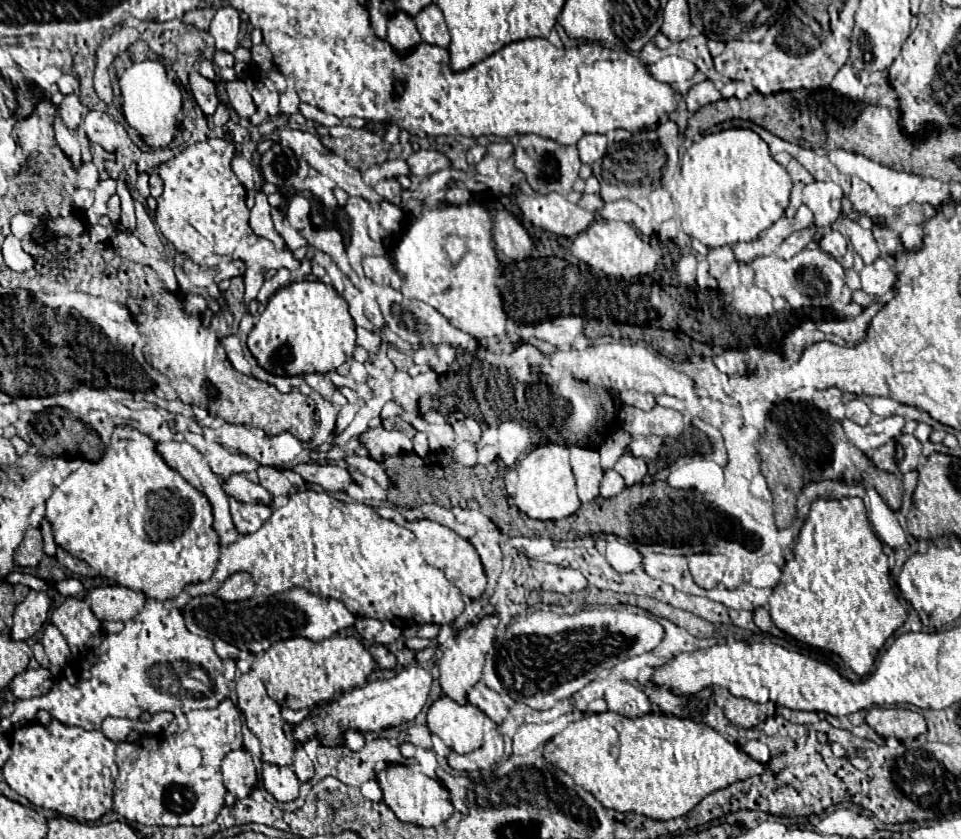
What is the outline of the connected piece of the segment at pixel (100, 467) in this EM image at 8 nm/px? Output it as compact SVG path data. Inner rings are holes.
M129 425L117 427L111 437L111 449L101 461L81 461L79 469L57 485L47 499L45 517L53 529L55 543L71 557L91 565L103 577L139 591L147 599L173 601L185 587L207 581L219 559L219 539L213 529L207 499L197 491L185 493L183 497L175 477L177 473L163 463L149 437Z

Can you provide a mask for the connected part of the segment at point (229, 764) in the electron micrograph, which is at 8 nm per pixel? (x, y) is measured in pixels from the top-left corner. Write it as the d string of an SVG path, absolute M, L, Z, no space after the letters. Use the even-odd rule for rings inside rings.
M243 749L231 751L221 763L223 783L235 799L245 799L257 787L257 771L251 755Z

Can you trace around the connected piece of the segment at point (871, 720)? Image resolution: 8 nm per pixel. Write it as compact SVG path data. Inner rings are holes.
M873 707L867 711L865 717L867 725L883 739L895 737L895 739L907 739L907 737L919 737L927 731L925 719L921 713L915 713L911 709L899 709L899 707Z

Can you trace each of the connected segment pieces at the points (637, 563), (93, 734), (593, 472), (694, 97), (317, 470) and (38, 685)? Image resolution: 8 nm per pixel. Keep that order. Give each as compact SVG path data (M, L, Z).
M609 539L607 541L607 551L605 557L609 561L609 565L619 571L619 573L631 573L631 571L639 571L641 569L641 555L635 547L621 543L619 539Z
M53 719L49 725L25 723L23 727L13 731L11 739L13 753L9 763L3 767L3 777L9 783L9 787L21 797L25 797L31 805L51 809L81 823L95 821L113 809L113 783L117 779L115 743L101 733L101 727L85 731L81 727L69 727Z
M571 447L571 469L577 483L577 495L583 503L589 503L599 495L599 483L603 479L603 469L599 465L599 455L593 449Z
M705 79L703 83L695 85L695 87L687 93L687 111L689 111L689 113L695 113L695 111L699 111L701 107L705 107L705 105L709 105L709 103L715 103L715 101L721 101L721 95L719 95L719 91L715 89L715 85L713 85L709 79Z
M315 463L297 465L295 473L299 473L305 479L305 483L321 485L329 493L345 491L353 483L349 471L343 465L333 465L333 463L327 463L327 465L315 465Z
M37 667L37 669L27 669L25 673L17 675L13 679L11 691L17 699L29 699L29 697L39 697L45 695L53 689L53 673L49 669Z

